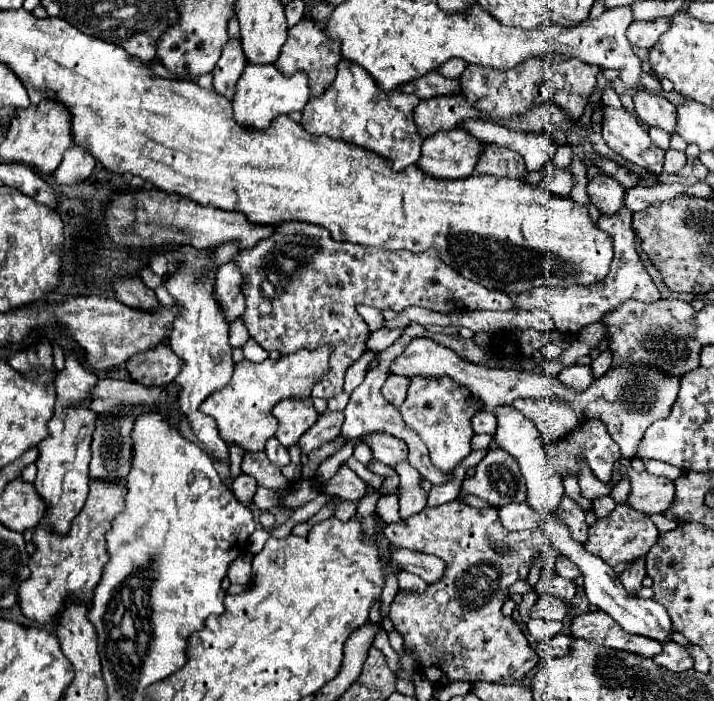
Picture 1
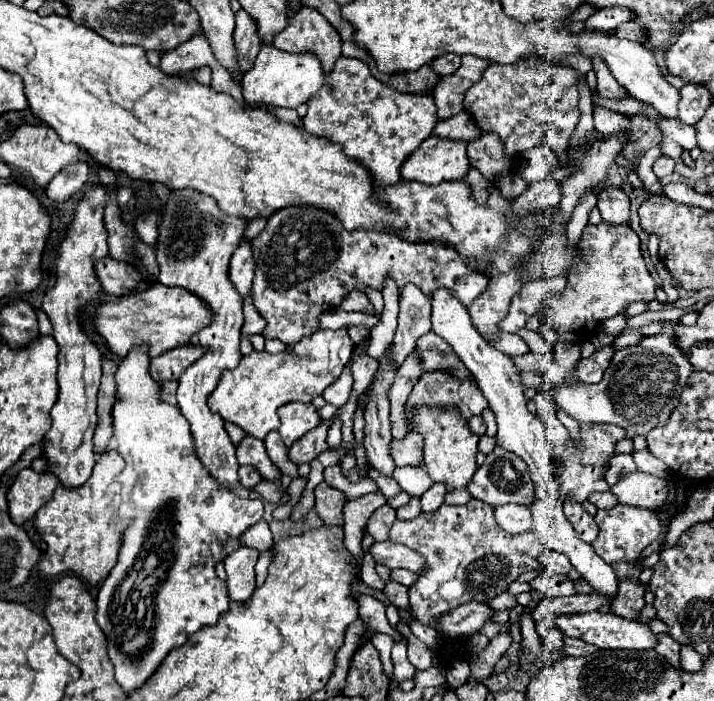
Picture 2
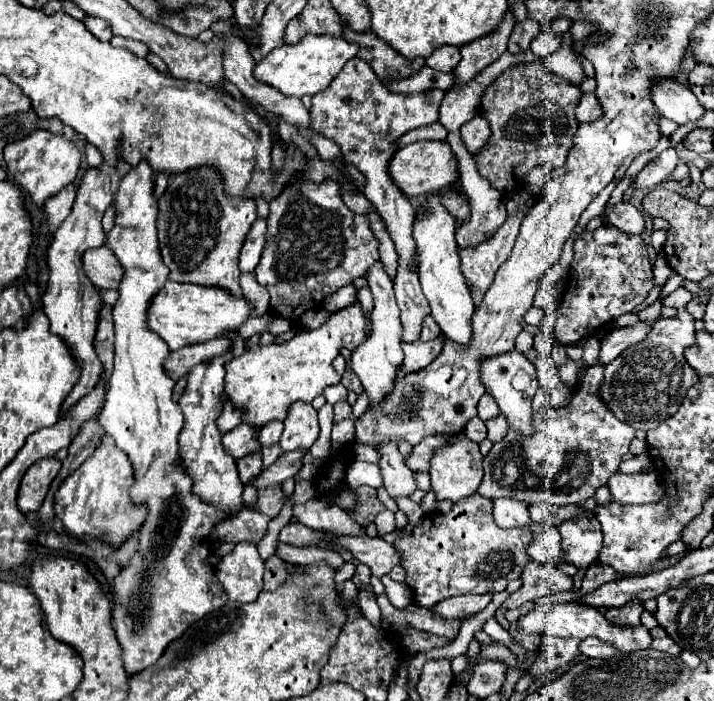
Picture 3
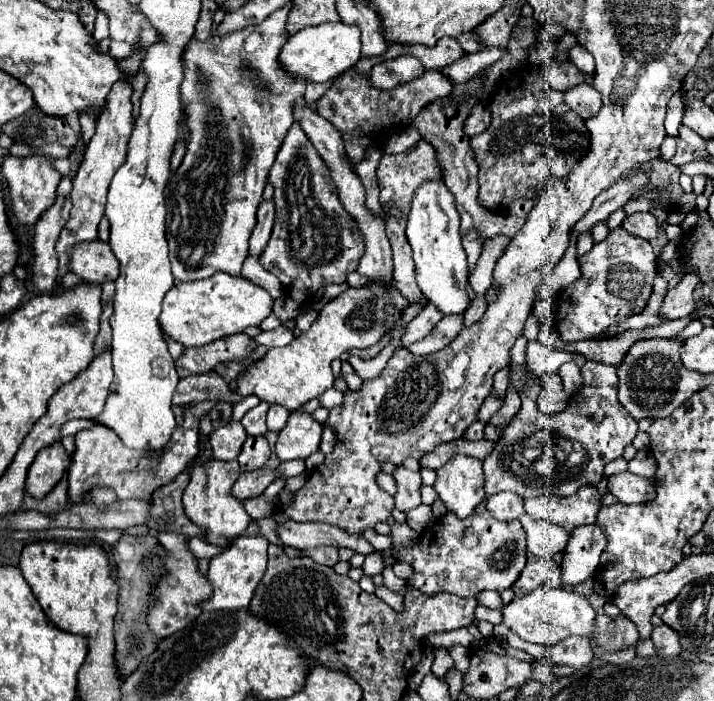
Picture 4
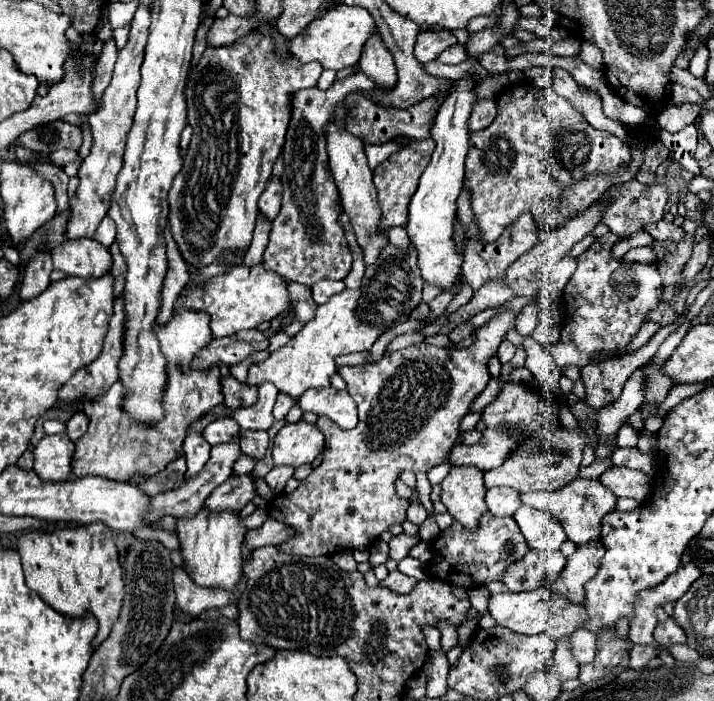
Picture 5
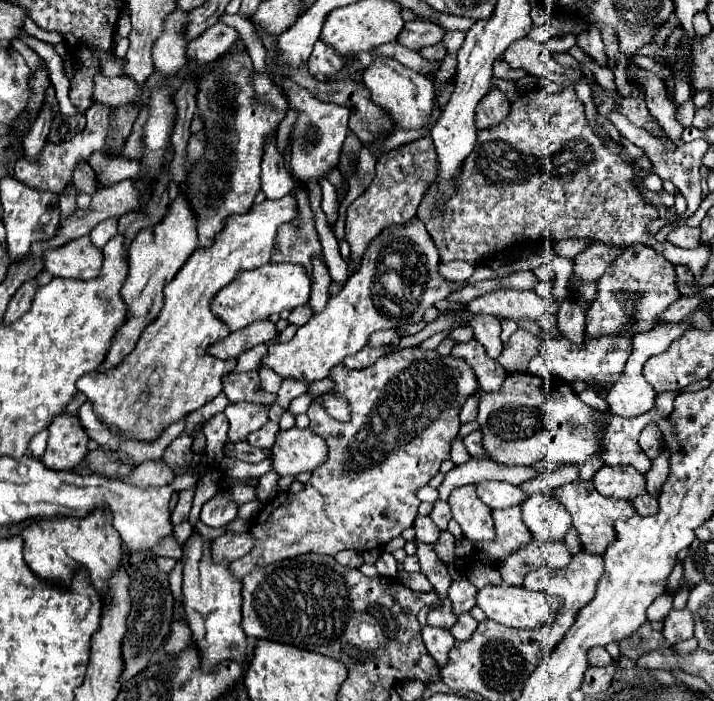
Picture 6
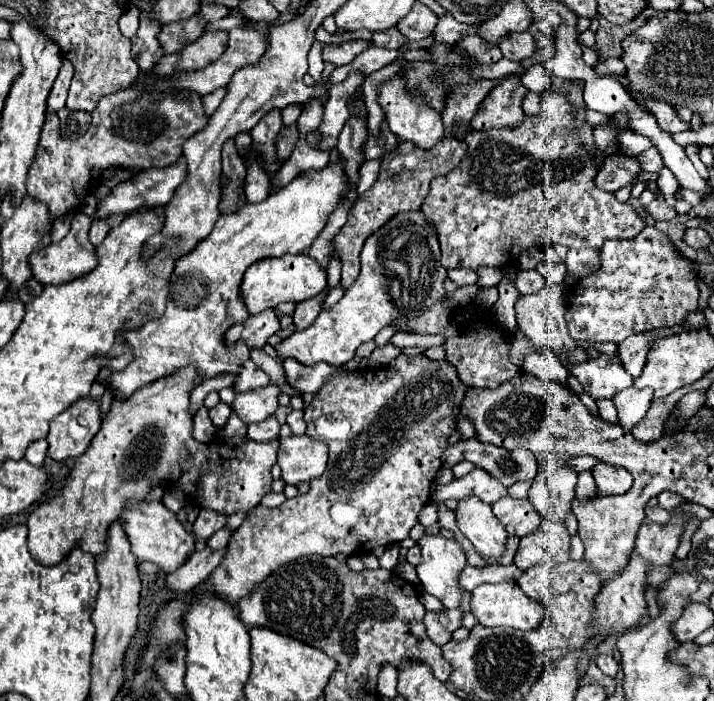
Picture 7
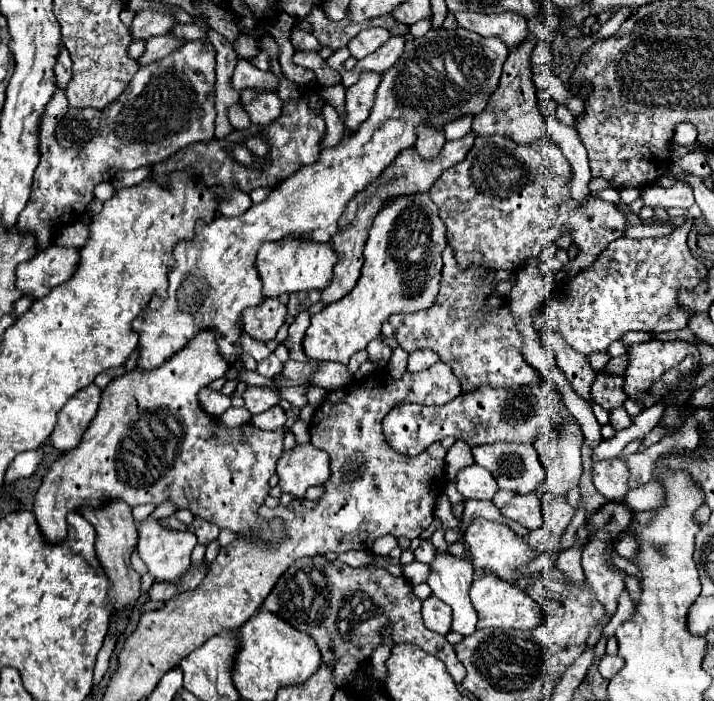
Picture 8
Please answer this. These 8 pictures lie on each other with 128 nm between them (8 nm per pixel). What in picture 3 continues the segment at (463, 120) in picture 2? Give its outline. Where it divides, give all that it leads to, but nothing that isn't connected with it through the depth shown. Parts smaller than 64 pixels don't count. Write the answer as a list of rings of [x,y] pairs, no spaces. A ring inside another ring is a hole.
[[[434,122],[434,124],[426,124],[426,126],[420,126],[420,128],[414,128],[410,130],[408,134],[402,134],[396,144],[398,148],[402,146],[408,146],[412,142],[420,142],[420,140],[446,140],[446,128],[440,124],[440,122]]]

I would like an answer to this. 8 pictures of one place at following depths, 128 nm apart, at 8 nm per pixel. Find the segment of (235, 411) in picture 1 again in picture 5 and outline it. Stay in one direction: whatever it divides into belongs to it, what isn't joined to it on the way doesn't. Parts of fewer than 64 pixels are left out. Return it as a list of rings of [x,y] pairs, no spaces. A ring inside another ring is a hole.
[[[386,244],[378,256],[378,260],[366,268],[362,286],[358,290],[344,290],[342,294],[332,296],[326,304],[318,306],[316,316],[282,348],[270,352],[270,356],[260,362],[252,364],[248,370],[248,384],[260,384],[264,380],[270,380],[280,392],[290,394],[294,400],[298,400],[308,388],[322,388],[330,386],[330,376],[336,372],[336,362],[334,358],[340,354],[350,354],[358,350],[370,350],[372,344],[380,334],[390,330],[392,326],[398,326],[410,318],[410,312],[420,304],[422,300],[422,288],[424,288],[424,278],[418,268],[418,256],[414,244],[408,246],[408,250],[400,250],[398,246]]]

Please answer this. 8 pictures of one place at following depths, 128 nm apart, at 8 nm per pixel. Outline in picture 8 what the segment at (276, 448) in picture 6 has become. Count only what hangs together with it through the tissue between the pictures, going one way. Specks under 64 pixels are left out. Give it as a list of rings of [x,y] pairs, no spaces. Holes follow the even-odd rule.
[[[296,444],[294,450],[282,454],[276,474],[280,478],[280,482],[278,482],[280,490],[294,496],[294,498],[298,498],[298,500],[302,500],[306,496],[308,488],[322,486],[330,478],[330,458],[328,458],[328,454],[324,450],[318,450],[312,444],[304,444],[304,446]]]

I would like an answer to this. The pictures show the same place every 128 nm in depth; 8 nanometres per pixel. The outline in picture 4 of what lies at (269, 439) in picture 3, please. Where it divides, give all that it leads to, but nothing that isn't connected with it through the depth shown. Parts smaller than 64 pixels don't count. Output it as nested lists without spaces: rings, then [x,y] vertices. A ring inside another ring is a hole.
[[[280,404],[270,406],[270,410],[268,410],[268,430],[276,430],[276,432],[280,432],[282,426],[286,424],[288,416],[290,416],[288,408],[284,408],[284,406],[280,406]]]

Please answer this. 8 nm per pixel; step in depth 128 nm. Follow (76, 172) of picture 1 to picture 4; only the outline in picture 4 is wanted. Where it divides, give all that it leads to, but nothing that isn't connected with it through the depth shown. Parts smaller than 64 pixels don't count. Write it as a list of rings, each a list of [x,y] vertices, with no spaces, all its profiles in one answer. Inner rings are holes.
[[[64,176],[56,190],[56,202],[40,216],[40,222],[36,222],[32,284],[40,292],[54,290],[54,280],[58,276],[58,256],[54,246],[72,208],[70,190],[72,190],[72,180]]]

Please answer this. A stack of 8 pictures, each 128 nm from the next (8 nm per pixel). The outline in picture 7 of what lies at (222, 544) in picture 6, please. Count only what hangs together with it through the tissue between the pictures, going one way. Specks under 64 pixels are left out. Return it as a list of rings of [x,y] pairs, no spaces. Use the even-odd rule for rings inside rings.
[[[204,548],[202,552],[192,552],[192,558],[188,558],[188,562],[180,566],[176,574],[166,576],[166,588],[184,594],[192,592],[200,582],[204,582],[210,576],[210,572],[218,566],[218,562],[222,562],[222,556],[224,550],[212,552],[210,548]]]

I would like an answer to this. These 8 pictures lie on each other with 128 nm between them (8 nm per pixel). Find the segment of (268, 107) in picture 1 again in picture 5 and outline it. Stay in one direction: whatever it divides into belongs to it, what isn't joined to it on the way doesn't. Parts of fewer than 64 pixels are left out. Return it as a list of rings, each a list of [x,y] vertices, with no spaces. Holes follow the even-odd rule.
[[[338,4],[338,6],[332,6],[322,18],[318,18],[316,22],[312,22],[308,26],[306,34],[298,34],[296,38],[292,38],[290,40],[290,52],[300,62],[318,60],[324,68],[340,70],[340,68],[348,68],[348,66],[358,64],[366,40],[370,36],[374,36],[376,32],[378,30],[376,30],[374,18],[372,18],[372,14],[368,10],[364,10],[360,6]]]

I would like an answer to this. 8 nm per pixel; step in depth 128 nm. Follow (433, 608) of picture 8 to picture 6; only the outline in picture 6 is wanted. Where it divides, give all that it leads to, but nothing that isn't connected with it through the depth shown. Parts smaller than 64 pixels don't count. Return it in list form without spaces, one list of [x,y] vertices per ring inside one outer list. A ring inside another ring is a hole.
[[[452,582],[448,596],[452,600],[452,610],[456,616],[468,612],[476,604],[476,586],[466,582]],[[426,624],[422,628],[422,638],[424,638],[424,644],[426,644],[428,652],[438,662],[438,666],[444,666],[444,662],[448,660],[448,650],[456,642],[454,636],[452,636],[452,632],[446,630],[446,628],[434,628],[434,626]]]

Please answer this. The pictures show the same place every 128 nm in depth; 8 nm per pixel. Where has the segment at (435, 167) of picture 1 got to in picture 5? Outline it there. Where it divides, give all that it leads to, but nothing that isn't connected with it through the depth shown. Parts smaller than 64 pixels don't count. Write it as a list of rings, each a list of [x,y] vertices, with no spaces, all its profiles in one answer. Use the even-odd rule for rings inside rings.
[[[432,138],[410,140],[410,142],[412,144],[404,146],[400,152],[392,154],[388,160],[378,164],[376,170],[374,170],[374,184],[378,188],[378,198],[382,198],[382,202],[380,202],[382,220],[380,220],[380,226],[378,226],[380,232],[388,232],[394,226],[406,226],[410,198],[414,196],[418,180],[420,180],[424,168],[428,166],[428,162],[430,162],[430,156],[432,156],[432,150],[434,150]]]

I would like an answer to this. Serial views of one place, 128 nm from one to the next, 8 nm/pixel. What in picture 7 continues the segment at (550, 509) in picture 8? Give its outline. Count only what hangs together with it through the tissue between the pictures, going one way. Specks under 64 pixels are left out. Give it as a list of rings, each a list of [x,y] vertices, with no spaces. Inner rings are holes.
[[[542,520],[542,524],[520,540],[514,564],[528,570],[536,564],[560,564],[568,560],[570,534],[564,522]]]

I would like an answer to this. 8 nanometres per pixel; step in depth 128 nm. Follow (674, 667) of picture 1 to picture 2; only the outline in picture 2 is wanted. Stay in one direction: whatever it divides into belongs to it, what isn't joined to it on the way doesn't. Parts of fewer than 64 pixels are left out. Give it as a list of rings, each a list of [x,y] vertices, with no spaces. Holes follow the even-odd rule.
[[[658,634],[658,646],[656,652],[662,654],[664,658],[668,658],[668,662],[672,662],[672,666],[680,668],[680,644],[670,636],[670,634]]]

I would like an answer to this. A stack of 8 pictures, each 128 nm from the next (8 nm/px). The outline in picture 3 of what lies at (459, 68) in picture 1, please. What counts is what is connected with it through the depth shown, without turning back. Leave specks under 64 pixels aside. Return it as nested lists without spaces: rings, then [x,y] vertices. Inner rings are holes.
[[[440,46],[426,58],[426,66],[440,70],[440,72],[450,72],[458,66],[460,62],[460,48],[458,46]]]

